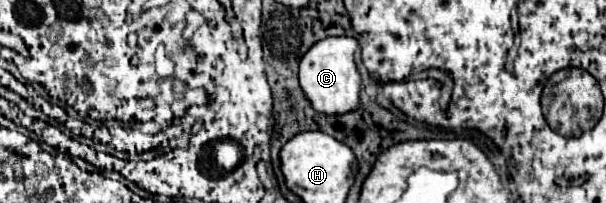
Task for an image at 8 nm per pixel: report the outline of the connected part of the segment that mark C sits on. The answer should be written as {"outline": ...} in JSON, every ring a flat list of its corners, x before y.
{"outline":[[325,37,315,43,299,61,299,85,317,113,341,115,359,107,361,77,355,67,359,43,353,37]]}

